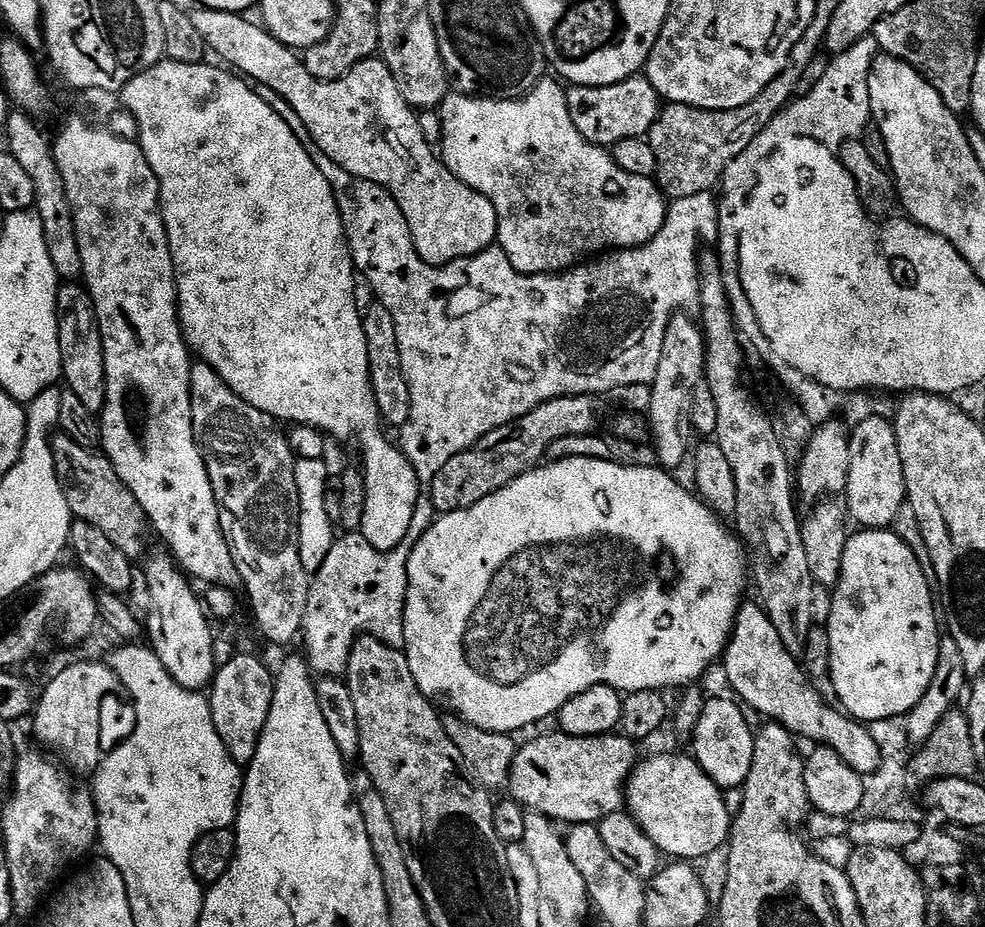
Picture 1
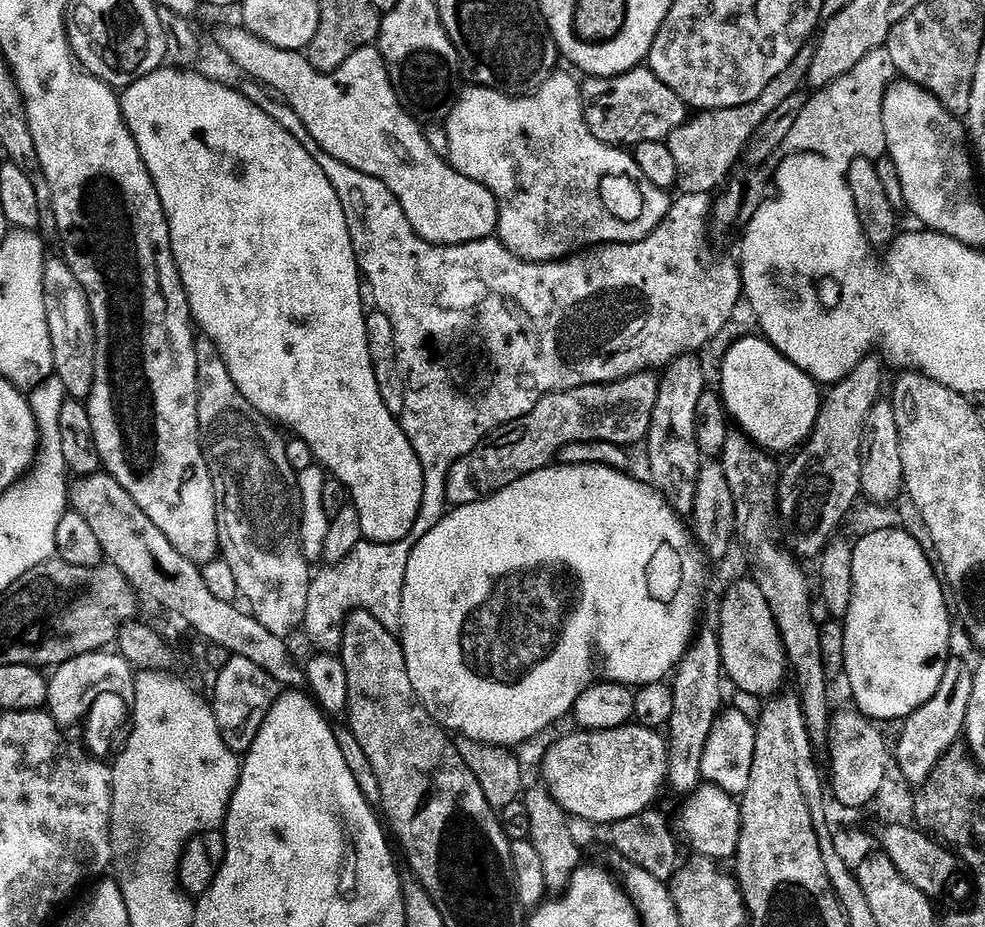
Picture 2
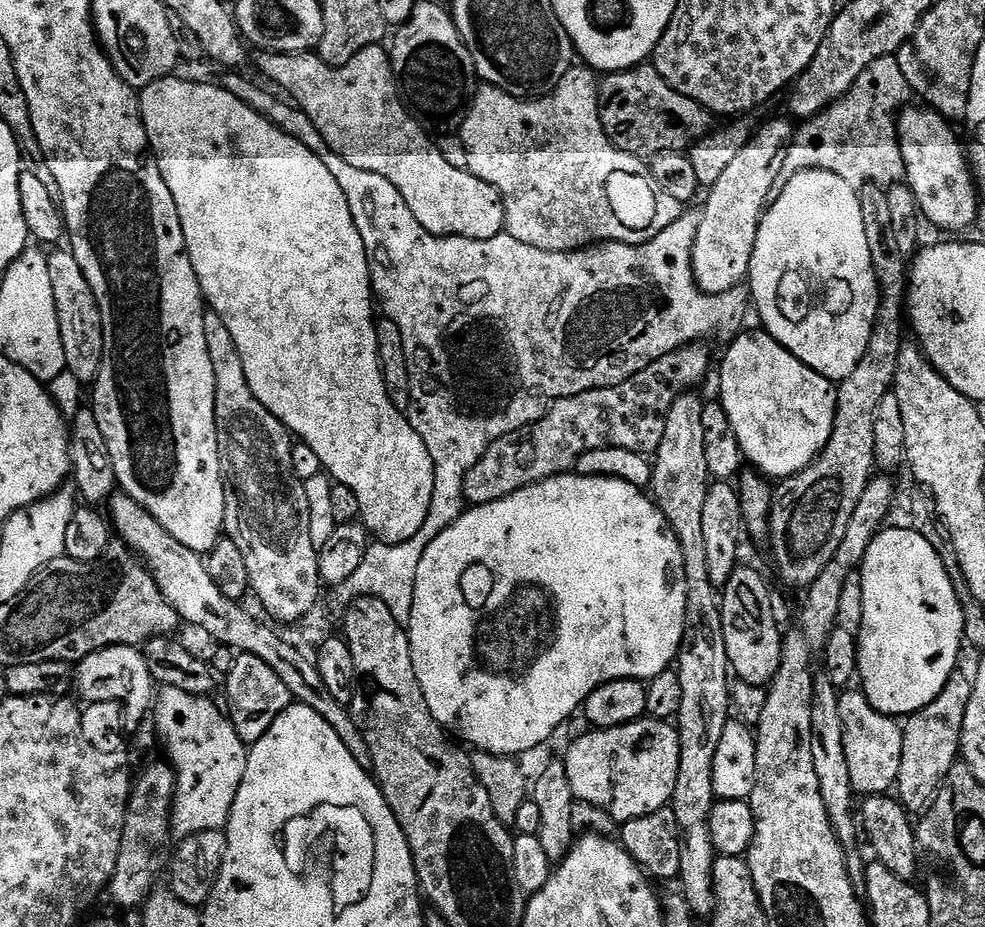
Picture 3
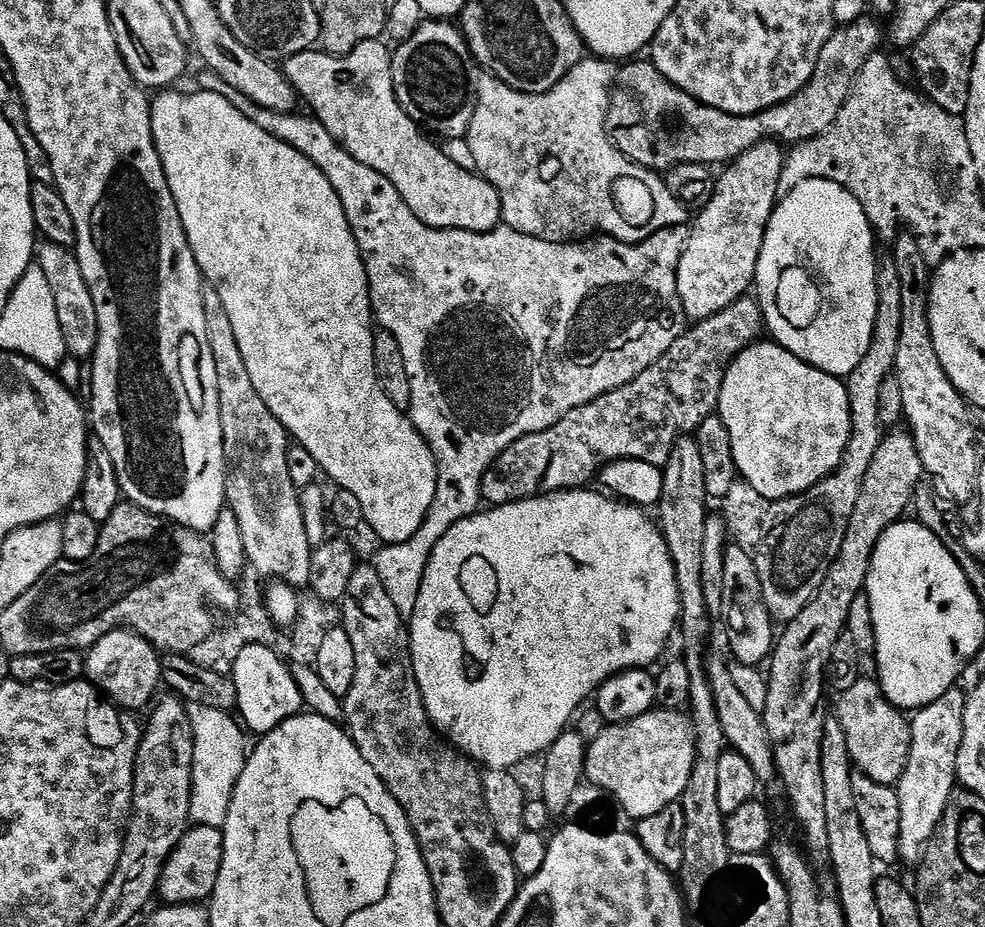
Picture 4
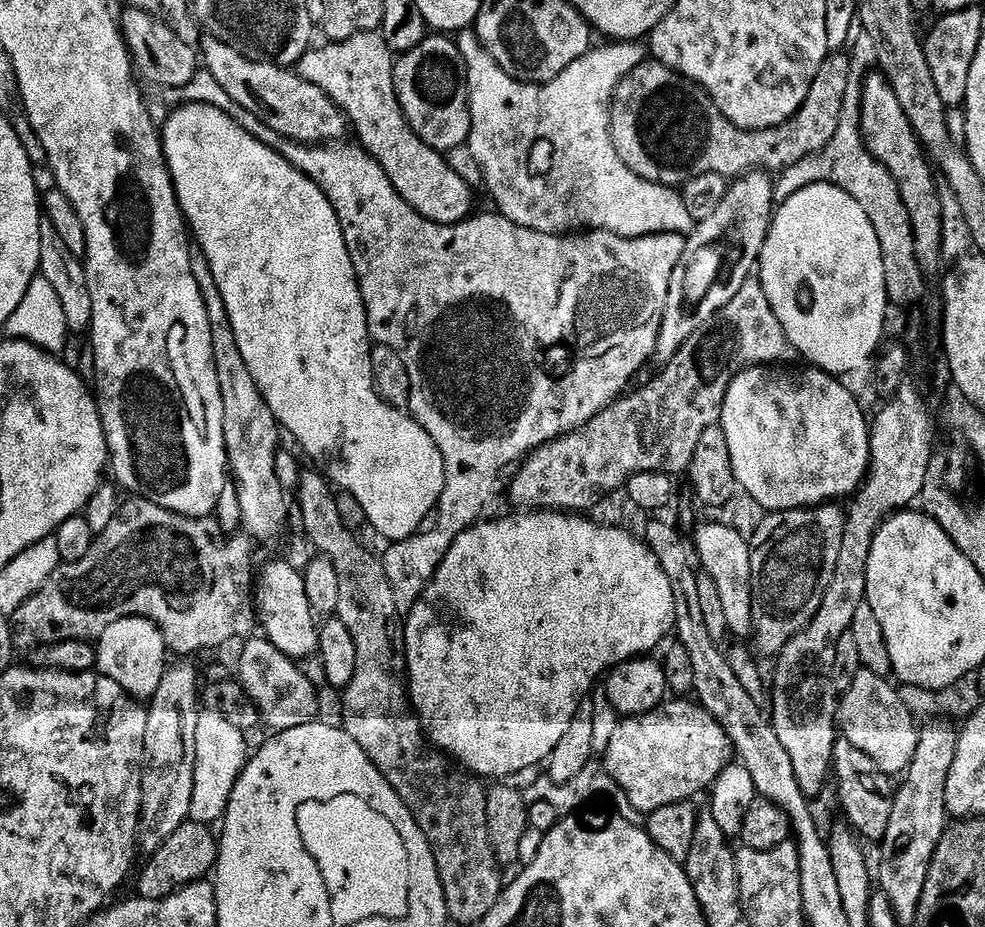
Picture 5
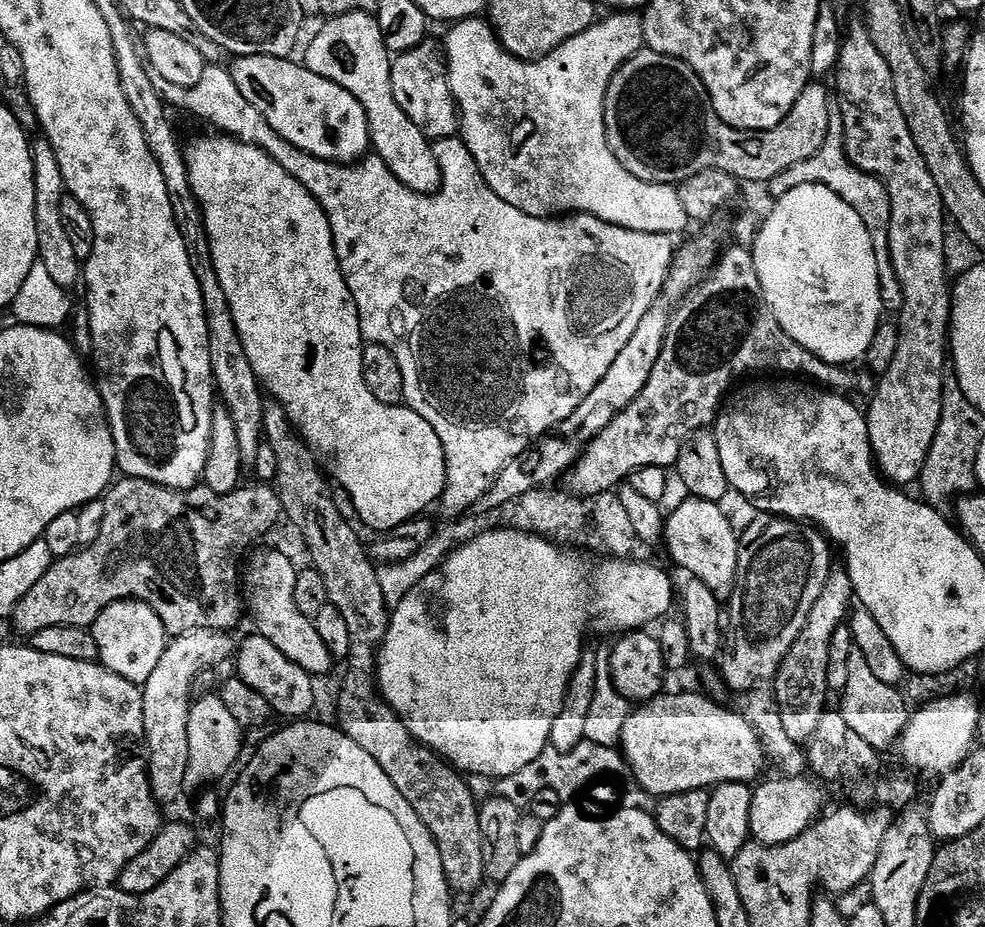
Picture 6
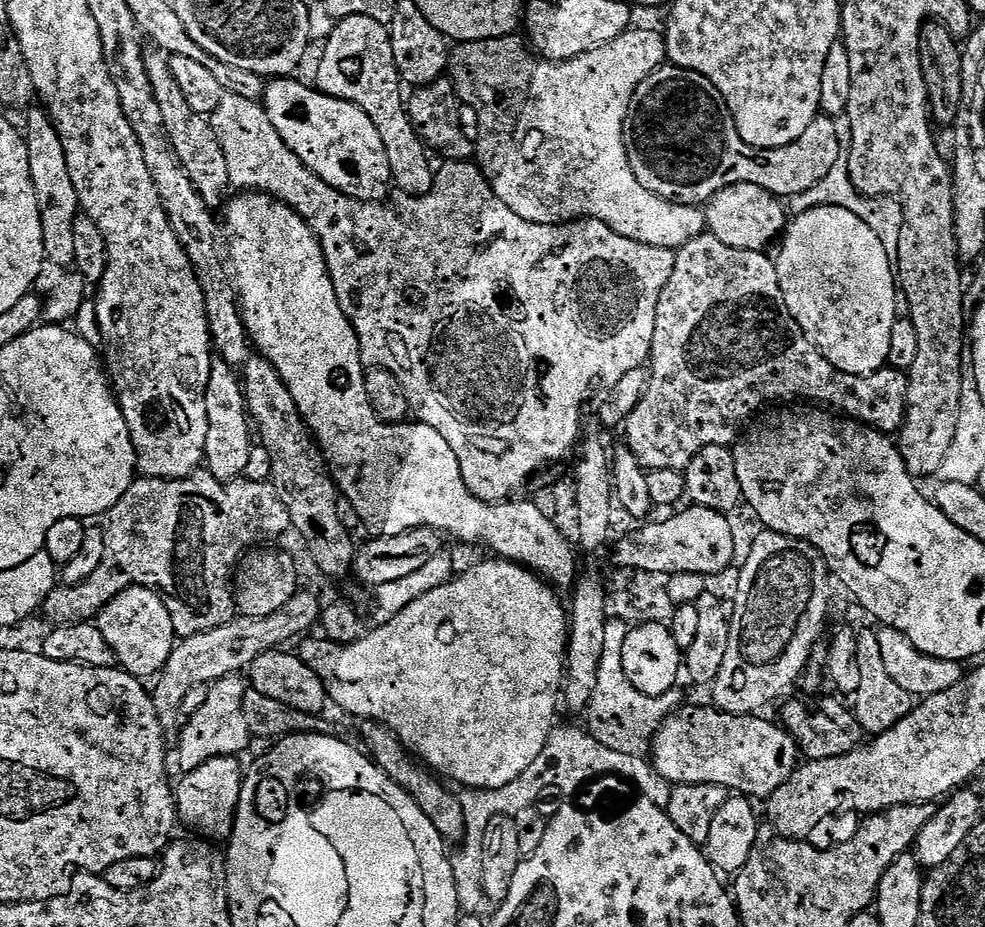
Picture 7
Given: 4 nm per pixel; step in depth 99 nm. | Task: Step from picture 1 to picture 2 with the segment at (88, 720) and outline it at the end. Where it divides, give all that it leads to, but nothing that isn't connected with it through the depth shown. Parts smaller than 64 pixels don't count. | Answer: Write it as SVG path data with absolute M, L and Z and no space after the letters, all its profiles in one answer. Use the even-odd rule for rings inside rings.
M112 650L82 654L70 662L59 665L51 673L46 708L61 729L68 730L71 724L78 723L80 719L81 723L89 715L95 700L107 693L122 695L129 702L135 701L136 677L132 665L124 656Z

